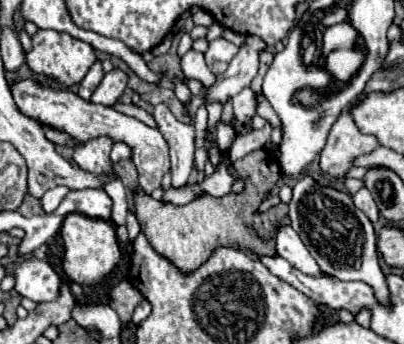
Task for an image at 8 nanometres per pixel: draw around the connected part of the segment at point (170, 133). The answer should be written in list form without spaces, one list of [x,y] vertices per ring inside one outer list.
[[[157,104],[153,110],[153,118],[157,122],[157,130],[165,136],[171,150],[171,178],[173,188],[187,186],[191,168],[193,168],[193,152],[195,152],[195,130],[191,124],[179,122],[165,104]]]

